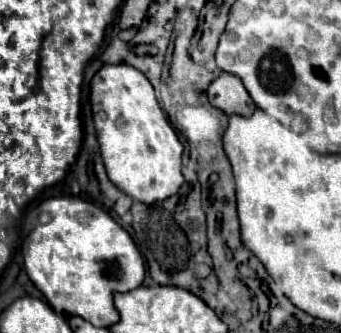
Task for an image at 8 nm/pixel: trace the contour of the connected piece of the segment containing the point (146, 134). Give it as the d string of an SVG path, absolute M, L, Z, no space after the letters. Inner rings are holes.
M105 64L91 80L91 110L93 110L93 122L97 130L101 158L105 162L109 180L119 190L125 190L125 194L143 204L153 204L157 200L165 200L177 194L179 186L185 182L181 174L183 144L179 142L167 116L163 114L155 98L153 86L143 72L139 72L129 64Z

